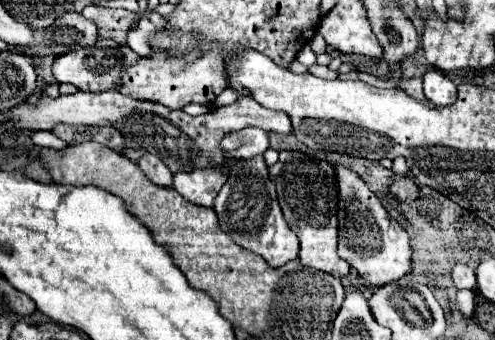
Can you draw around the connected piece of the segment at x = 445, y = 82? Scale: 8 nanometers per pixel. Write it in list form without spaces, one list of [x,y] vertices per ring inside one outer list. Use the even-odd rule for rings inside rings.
[[[430,69],[424,75],[424,95],[434,105],[452,105],[456,101],[456,83],[438,69]]]

